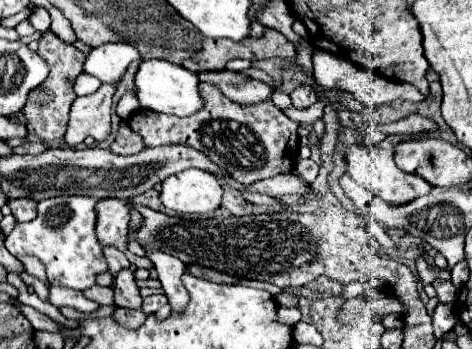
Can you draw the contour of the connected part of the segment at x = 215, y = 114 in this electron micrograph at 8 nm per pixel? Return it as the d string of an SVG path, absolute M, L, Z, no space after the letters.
M200 83L200 95L206 105L196 115L174 117L154 111L140 111L130 117L130 129L140 133L148 147L188 145L210 157L242 185L252 185L294 169L298 157L296 131L300 125L290 121L272 101L260 101L258 105L242 107L230 101L216 85L210 83Z

